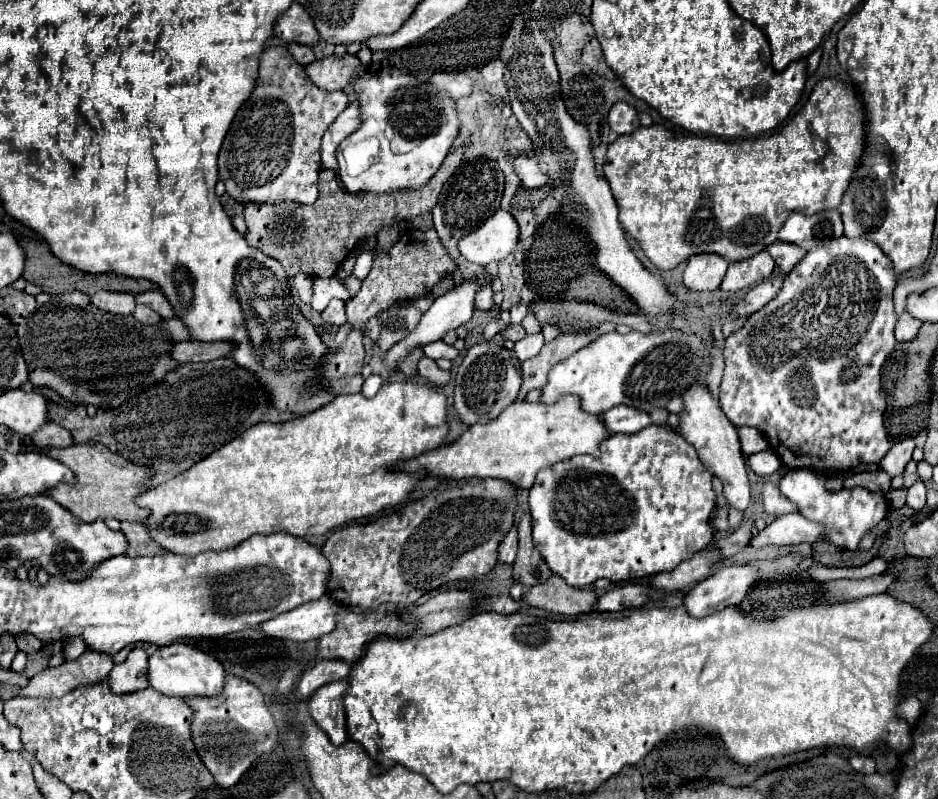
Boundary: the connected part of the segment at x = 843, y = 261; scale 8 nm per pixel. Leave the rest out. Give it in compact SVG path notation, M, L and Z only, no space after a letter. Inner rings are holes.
M840 236L840 238L832 240L828 246L810 250L806 254L806 258L802 258L792 268L792 272L786 274L784 284L778 290L778 296L772 298L758 312L748 316L744 326L738 332L734 332L726 338L726 344L724 344L726 368L724 368L724 376L722 376L722 384L720 384L720 406L726 412L726 416L730 418L730 422L736 428L740 428L740 426L758 428L766 436L770 448L780 456L784 468L788 468L788 470L808 468L808 470L816 470L820 474L828 474L830 470L848 470L848 468L854 468L862 462L878 464L886 456L886 452L890 450L888 434L886 434L886 428L884 428L886 394L882 390L880 370L882 370L882 364L886 362L888 354L896 346L894 326L896 326L898 316L896 316L894 304L892 304L894 288L896 288L896 272L892 268L890 258L886 258L876 244L864 242L864 238L850 240L846 236Z

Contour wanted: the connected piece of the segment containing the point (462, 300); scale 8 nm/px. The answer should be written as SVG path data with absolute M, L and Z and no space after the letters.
M488 266L484 274L476 276L476 278L468 278L468 280L462 280L458 286L454 286L452 290L448 290L446 294L442 294L440 298L434 300L434 304L430 306L430 310L422 316L420 324L416 326L416 330L412 334L408 334L408 338L404 342L398 342L396 346L392 346L388 352L386 352L386 358L384 362L390 366L390 368L396 368L396 364L412 350L416 348L418 344L428 344L428 342L436 342L440 340L450 328L458 328L462 324L466 324L470 318L472 318L472 312L474 312L474 298L476 298L476 292L482 290L486 284L490 284L494 280L494 268Z

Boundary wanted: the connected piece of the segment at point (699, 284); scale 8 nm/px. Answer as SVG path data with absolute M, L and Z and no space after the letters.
M698 254L688 260L684 284L690 290L716 290L726 274L728 262L718 254Z

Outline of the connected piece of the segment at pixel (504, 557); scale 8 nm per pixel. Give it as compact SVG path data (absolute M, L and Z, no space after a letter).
M512 528L506 534L504 542L500 544L500 560L502 562L506 562L506 564L514 562L514 558L516 558L516 544L518 544L518 540L516 540L516 528Z

